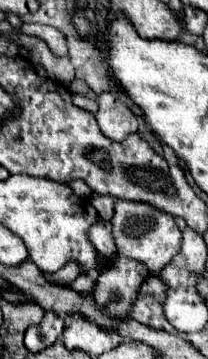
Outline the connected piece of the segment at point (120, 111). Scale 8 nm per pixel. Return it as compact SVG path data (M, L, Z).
M112 91L102 93L98 97L98 105L100 105L100 109L96 113L96 121L106 137L124 141L130 133L134 133L138 129L136 115L130 111L126 101L122 101L116 93L112 93Z

